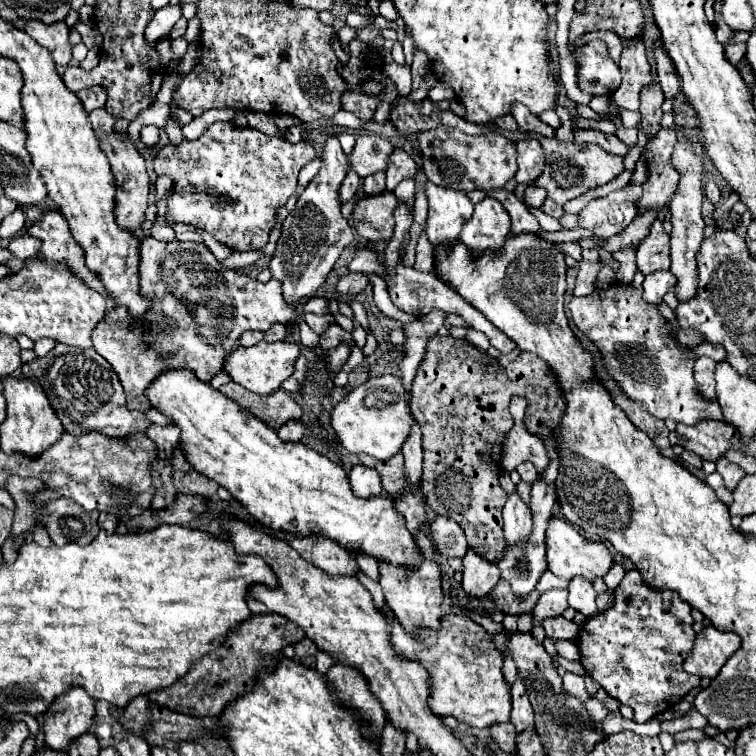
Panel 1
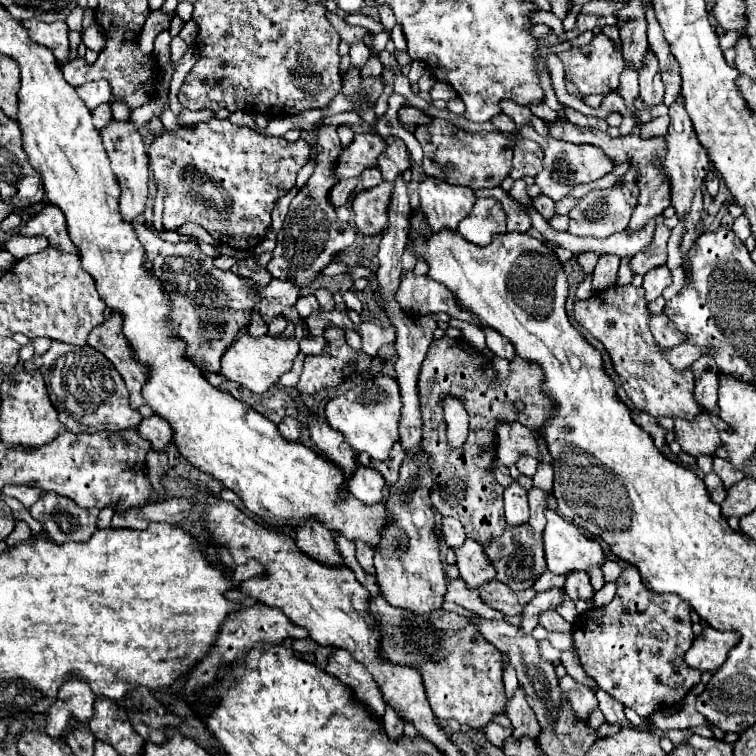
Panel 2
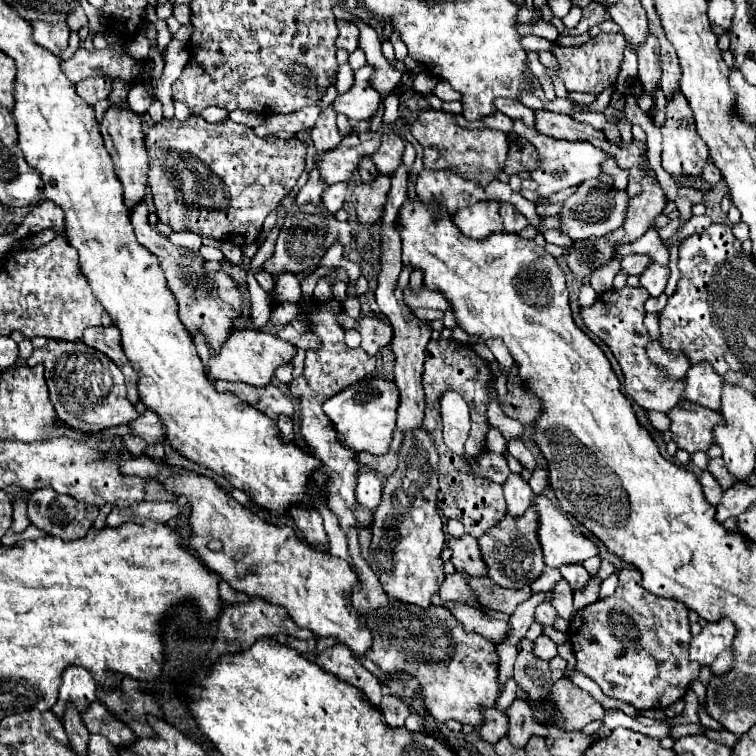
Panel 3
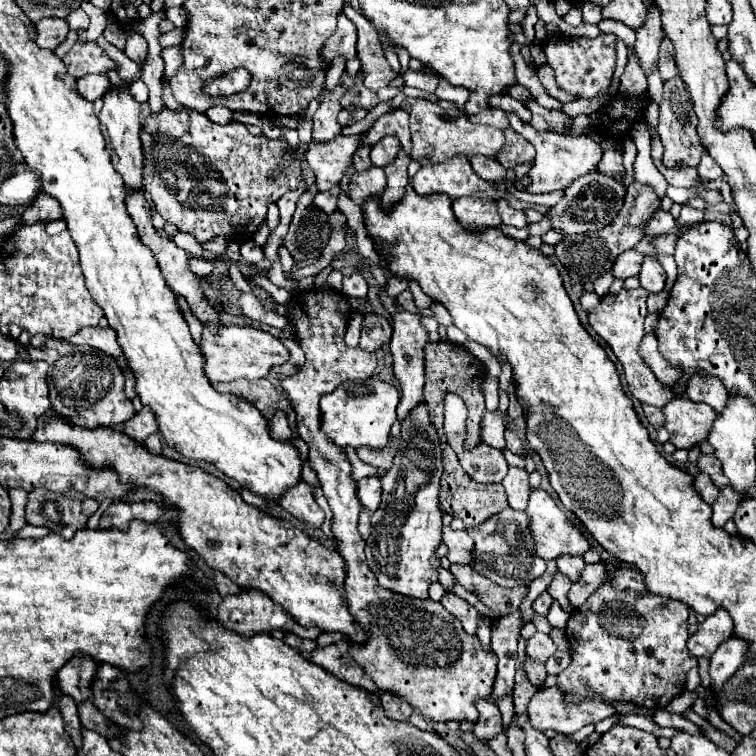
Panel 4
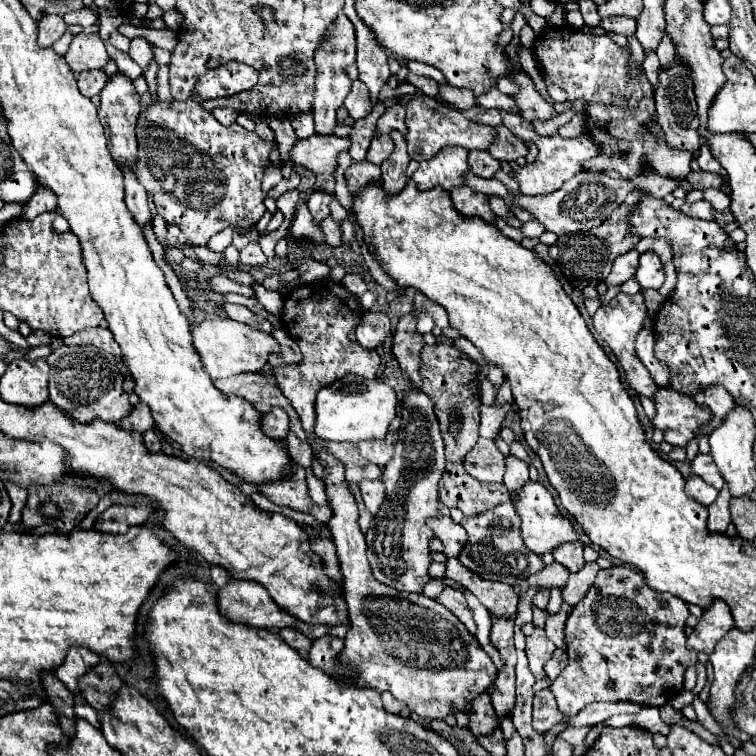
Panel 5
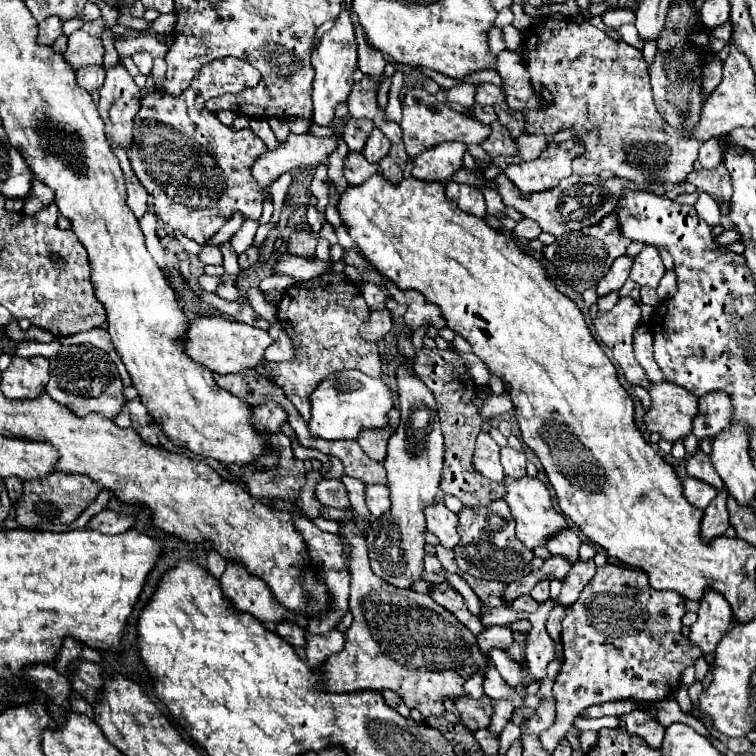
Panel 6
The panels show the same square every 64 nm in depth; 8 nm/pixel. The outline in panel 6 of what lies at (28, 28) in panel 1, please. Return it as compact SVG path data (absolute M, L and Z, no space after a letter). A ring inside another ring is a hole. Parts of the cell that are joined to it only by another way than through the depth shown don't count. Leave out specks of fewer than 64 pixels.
M48 16L38 24L38 42L42 46L52 46L58 36L62 36L62 20L58 16Z

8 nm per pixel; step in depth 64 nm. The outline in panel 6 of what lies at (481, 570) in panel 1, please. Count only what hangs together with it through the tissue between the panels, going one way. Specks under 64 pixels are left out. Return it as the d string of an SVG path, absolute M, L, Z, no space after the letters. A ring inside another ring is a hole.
M434 504L434 508L426 508L424 514L428 530L440 538L444 548L454 548L460 542L460 534L456 530L458 518L444 504Z

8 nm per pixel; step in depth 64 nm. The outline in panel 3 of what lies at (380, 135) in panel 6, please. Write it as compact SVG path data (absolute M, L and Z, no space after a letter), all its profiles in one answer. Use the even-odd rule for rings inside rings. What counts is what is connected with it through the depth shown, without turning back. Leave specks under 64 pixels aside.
M388 132L382 136L382 146L376 152L376 156L372 156L372 160L380 174L392 176L402 162L402 154L404 154L404 140L398 134Z

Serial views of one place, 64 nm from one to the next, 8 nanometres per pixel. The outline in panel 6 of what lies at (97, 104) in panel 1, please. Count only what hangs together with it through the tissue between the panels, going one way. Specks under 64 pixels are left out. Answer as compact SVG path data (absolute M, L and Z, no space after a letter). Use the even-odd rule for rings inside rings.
M102 66L82 68L80 72L76 72L76 80L78 80L80 88L84 88L86 92L92 94L94 90L100 90L104 84L104 68Z

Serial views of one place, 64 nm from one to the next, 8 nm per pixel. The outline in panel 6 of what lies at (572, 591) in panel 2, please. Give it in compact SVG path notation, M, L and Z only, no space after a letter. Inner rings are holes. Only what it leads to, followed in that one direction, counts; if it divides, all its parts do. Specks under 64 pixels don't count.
M568 528L566 532L560 532L560 536L554 536L552 540L548 540L548 550L552 556L562 556L566 558L570 564L576 564L580 560L580 554L578 554L578 548L580 548L582 540L578 538L578 534Z

